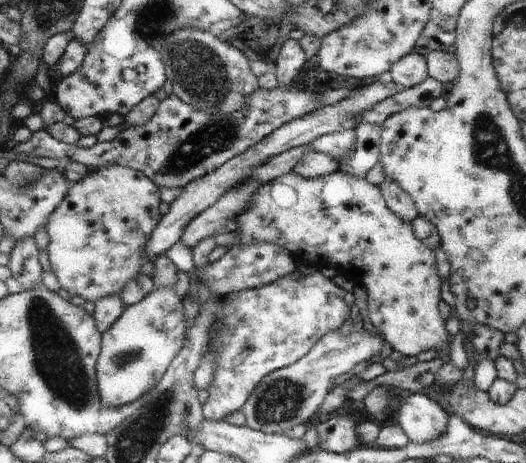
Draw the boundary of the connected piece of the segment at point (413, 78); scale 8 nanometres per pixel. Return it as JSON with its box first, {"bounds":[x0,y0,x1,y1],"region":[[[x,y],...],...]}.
{"bounds":[388,53,430,88],"region":[[[409,53],[398,60],[388,74],[400,88],[411,88],[425,82],[430,77],[426,58],[417,53]]]}

